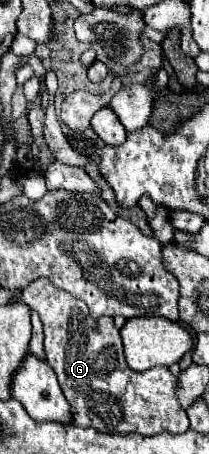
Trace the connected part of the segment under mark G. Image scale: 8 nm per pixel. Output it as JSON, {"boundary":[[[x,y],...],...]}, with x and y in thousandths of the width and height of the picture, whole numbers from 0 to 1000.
{"boundary":[[[220,615],[144,623],[96,645],[96,659],[144,681],[182,685],[211,711],[220,795],[258,822],[278,822],[278,844],[335,888],[344,936],[584,958],[900,949],[900,914],[842,879],[852,830],[823,826],[799,806],[751,806],[689,819],[632,817],[603,804],[584,747],[536,698],[440,703],[411,667],[258,632]]]}

